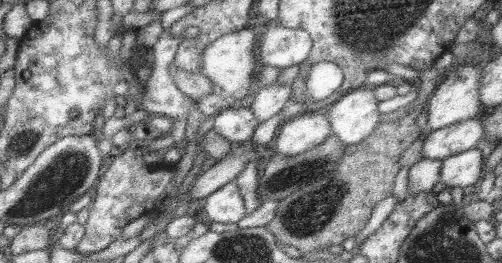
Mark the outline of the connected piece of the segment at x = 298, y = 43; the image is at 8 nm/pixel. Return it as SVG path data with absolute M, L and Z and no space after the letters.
M281 25L269 26L259 39L256 58L261 65L271 65L283 69L299 65L310 52L312 41L303 29L291 29Z

